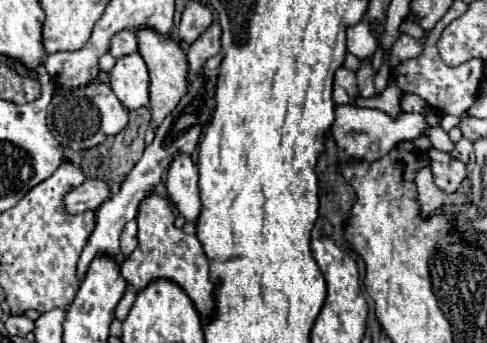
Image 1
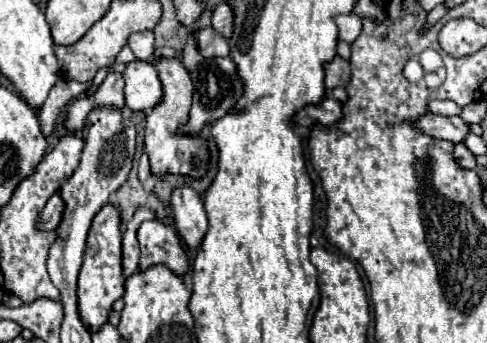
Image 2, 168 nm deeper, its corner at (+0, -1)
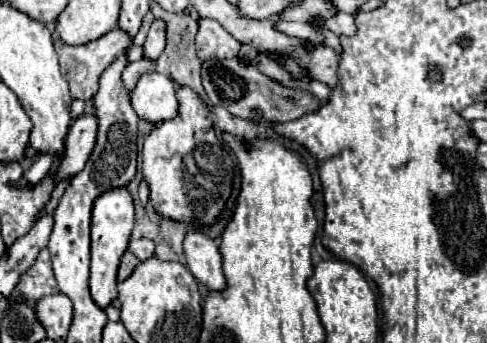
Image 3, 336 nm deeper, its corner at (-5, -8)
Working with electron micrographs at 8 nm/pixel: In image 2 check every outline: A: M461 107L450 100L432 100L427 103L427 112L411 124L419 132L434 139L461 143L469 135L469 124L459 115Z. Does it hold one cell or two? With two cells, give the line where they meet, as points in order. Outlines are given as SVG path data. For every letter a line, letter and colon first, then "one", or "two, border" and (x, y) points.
A: two, border (427, 112), (443, 115), (458, 116)

